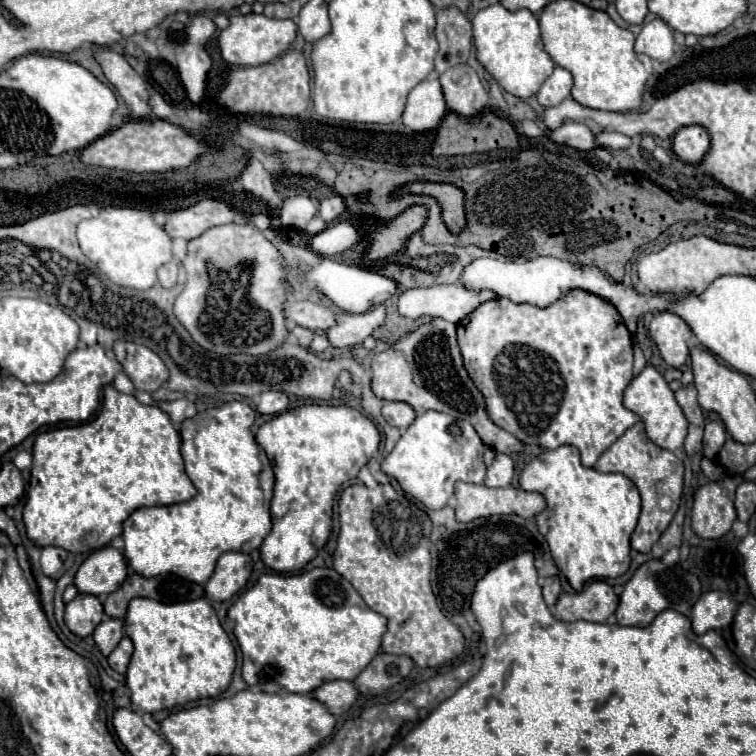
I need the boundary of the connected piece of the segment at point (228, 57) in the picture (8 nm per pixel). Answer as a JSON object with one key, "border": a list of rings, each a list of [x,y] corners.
{"border":[[[257,13],[233,15],[231,25],[223,29],[219,35],[219,47],[227,63],[241,65],[241,67],[255,67],[255,65],[271,63],[273,59],[281,57],[285,51],[291,49],[295,37],[297,37],[295,19],[271,19]]]}

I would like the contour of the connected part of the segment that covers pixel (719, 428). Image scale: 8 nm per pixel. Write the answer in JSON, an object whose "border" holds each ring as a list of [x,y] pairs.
{"border":[[[707,415],[707,425],[705,425],[705,437],[703,437],[703,455],[707,459],[715,459],[717,453],[721,451],[721,447],[725,445],[727,439],[727,431],[723,427],[723,423],[717,419],[717,415]]]}

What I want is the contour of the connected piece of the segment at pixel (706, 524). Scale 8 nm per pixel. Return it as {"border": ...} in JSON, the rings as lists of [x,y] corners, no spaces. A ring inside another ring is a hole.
{"border":[[[723,479],[705,483],[695,493],[691,527],[699,537],[719,539],[731,529],[733,521],[737,519],[733,507],[735,487],[737,483],[733,479]]]}

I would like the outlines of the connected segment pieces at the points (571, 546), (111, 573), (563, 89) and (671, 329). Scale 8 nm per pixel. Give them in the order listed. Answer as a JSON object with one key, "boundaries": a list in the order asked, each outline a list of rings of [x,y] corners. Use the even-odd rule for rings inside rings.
{"boundaries":[[[[561,445],[553,451],[545,451],[535,457],[521,473],[519,479],[525,491],[541,493],[547,501],[547,509],[541,511],[535,521],[539,533],[545,537],[551,549],[551,557],[559,571],[567,577],[575,591],[581,591],[589,579],[609,579],[619,577],[629,569],[631,563],[631,533],[635,531],[639,513],[641,513],[641,497],[631,479],[621,473],[599,473],[591,467],[583,467],[579,461],[579,451],[571,445]]],[[[103,547],[93,551],[75,575],[79,593],[109,595],[121,587],[127,579],[127,559],[115,547]]],[[[555,67],[551,77],[541,85],[537,99],[543,107],[553,107],[559,105],[563,99],[567,99],[571,95],[571,89],[573,89],[573,75],[563,67]]],[[[659,311],[649,323],[649,335],[669,367],[681,367],[689,357],[689,325],[671,311]]]]}

